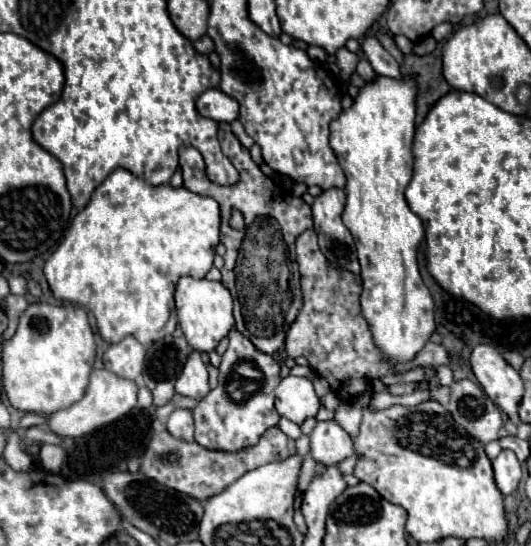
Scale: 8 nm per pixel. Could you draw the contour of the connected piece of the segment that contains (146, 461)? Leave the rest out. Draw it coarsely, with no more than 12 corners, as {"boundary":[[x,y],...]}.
{"boundary":[[269,427],[257,445],[209,451],[153,435],[141,473],[207,499],[295,441]]}

